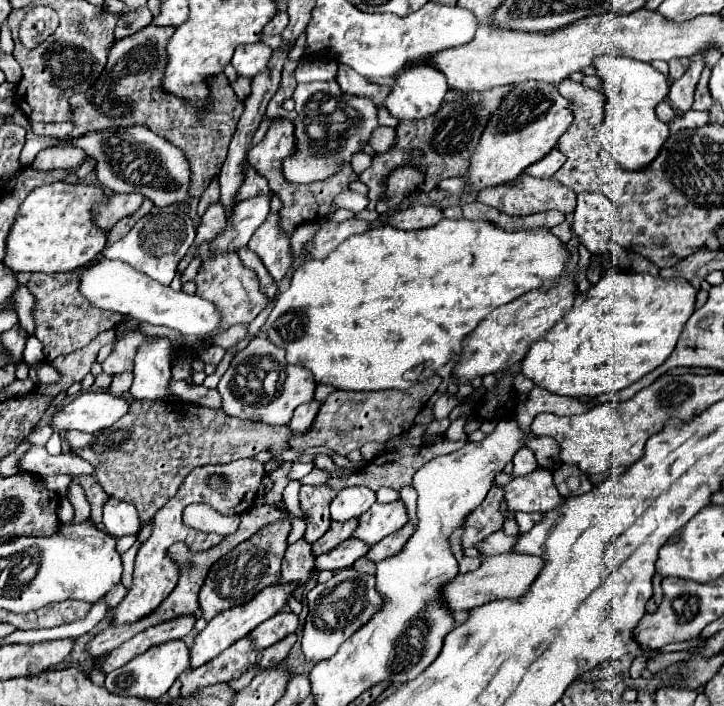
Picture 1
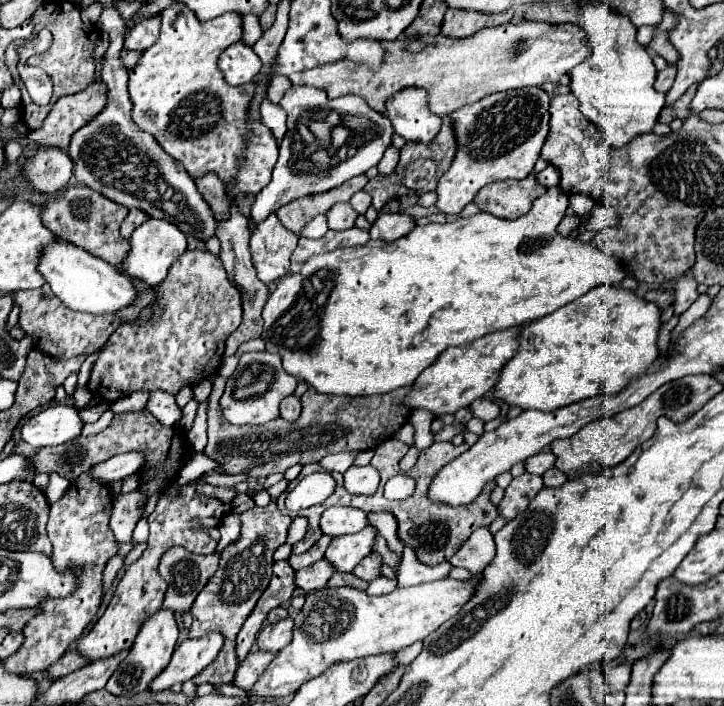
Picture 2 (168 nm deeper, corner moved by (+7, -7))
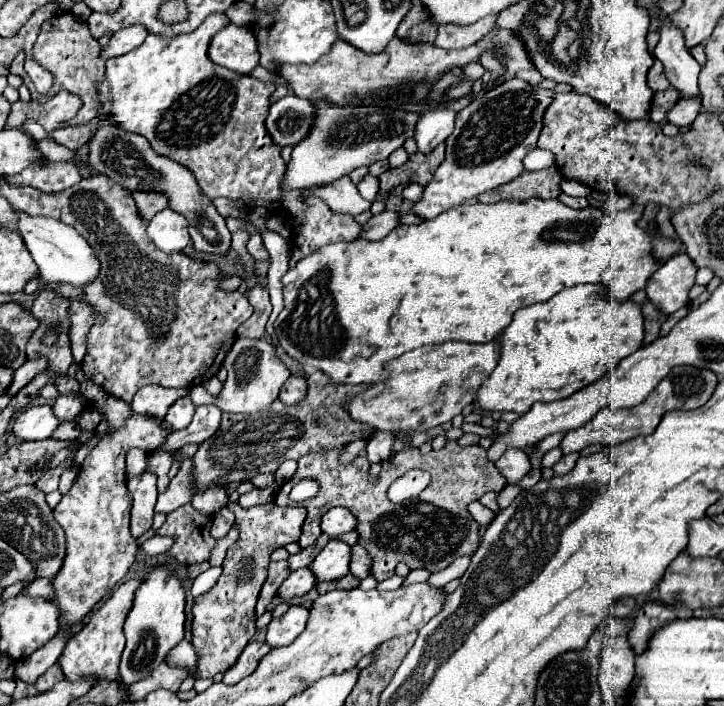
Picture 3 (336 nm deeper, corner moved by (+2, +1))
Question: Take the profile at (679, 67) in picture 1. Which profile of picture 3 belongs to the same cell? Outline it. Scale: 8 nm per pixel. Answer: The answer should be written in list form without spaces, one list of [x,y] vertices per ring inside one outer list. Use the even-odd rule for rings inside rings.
[[[655,60],[655,64],[651,66],[651,70],[649,70],[649,74],[647,74],[647,86],[649,86],[653,92],[659,92],[659,90],[667,90],[667,88],[669,88],[669,82],[665,80],[665,72],[663,72],[659,60]]]

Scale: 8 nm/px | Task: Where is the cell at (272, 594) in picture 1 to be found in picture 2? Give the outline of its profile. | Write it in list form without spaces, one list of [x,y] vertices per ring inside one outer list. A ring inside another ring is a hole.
[[[210,632],[202,638],[186,638],[174,652],[172,664],[152,682],[150,690],[168,690],[198,676],[208,664],[216,660],[224,646],[224,634]]]

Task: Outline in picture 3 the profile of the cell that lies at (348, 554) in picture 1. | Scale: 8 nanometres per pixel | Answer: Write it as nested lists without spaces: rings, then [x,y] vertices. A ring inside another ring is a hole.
[[[301,568],[297,572],[291,572],[289,578],[279,586],[277,598],[291,600],[293,596],[303,596],[313,588],[313,576],[309,576],[309,568]]]

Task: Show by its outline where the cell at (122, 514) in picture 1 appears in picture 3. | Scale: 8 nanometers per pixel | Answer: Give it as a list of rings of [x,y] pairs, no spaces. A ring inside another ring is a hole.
[[[139,474],[127,480],[127,488],[133,494],[131,508],[131,534],[143,536],[153,526],[153,508],[157,502],[157,478],[153,474]]]

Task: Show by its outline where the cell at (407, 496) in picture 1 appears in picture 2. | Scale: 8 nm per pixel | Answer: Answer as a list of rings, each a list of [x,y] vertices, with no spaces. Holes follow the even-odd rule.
[[[405,545],[403,548],[402,564],[398,570],[398,586],[416,586],[420,582],[430,582],[430,580],[438,580],[448,576],[448,572],[452,570],[450,562],[442,562],[438,566],[422,566],[416,560],[414,550]]]

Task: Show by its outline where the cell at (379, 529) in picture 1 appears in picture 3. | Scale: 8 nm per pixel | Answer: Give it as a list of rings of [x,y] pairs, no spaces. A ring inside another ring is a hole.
[[[331,538],[329,544],[309,564],[309,570],[315,576],[315,584],[327,582],[327,580],[339,580],[339,578],[347,576],[349,558],[351,558],[351,546]]]

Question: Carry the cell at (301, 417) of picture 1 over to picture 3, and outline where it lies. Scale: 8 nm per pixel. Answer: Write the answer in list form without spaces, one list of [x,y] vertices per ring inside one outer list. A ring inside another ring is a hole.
[[[289,376],[287,382],[283,384],[279,398],[283,404],[297,404],[299,400],[303,400],[307,394],[307,380],[301,376]]]

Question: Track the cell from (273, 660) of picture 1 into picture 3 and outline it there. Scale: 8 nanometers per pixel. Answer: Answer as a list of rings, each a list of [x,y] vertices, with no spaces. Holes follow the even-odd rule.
[[[251,642],[245,646],[245,650],[241,652],[239,660],[235,662],[235,666],[231,666],[225,674],[223,674],[223,682],[225,684],[237,684],[239,680],[247,678],[249,674],[255,672],[255,668],[259,666],[259,660],[271,650],[271,646],[267,642]]]

